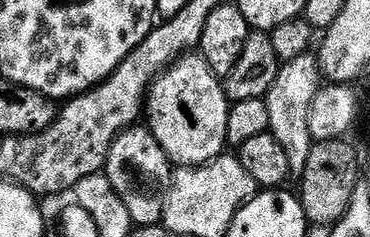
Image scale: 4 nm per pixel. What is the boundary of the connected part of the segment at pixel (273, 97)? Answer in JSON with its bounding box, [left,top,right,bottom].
[266,53,322,173]

